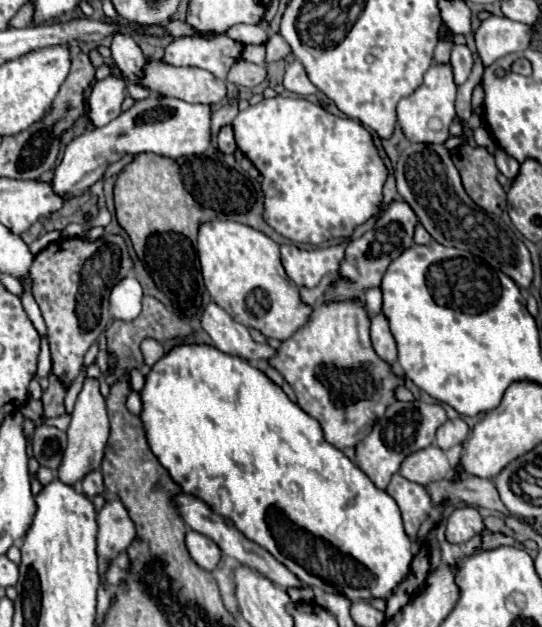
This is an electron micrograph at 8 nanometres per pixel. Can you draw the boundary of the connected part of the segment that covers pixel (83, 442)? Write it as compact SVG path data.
M86 376L82 390L78 394L78 400L76 400L74 412L72 412L70 426L68 426L68 448L62 456L62 464L58 468L58 478L64 480L66 484L74 486L88 472L100 468L108 434L110 434L110 424L108 424L108 416L106 416L104 396L100 394L100 382L98 382L98 378Z

